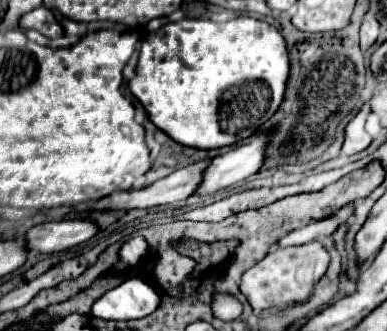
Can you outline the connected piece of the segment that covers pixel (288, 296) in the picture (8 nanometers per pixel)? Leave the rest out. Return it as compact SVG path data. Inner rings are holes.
M314 241L300 247L288 247L288 249L272 249L262 261L258 261L252 269L248 269L242 275L240 293L248 299L250 307L260 313L268 307L282 307L286 303L298 303L310 297L316 283L324 277L330 265L330 253L328 249Z

